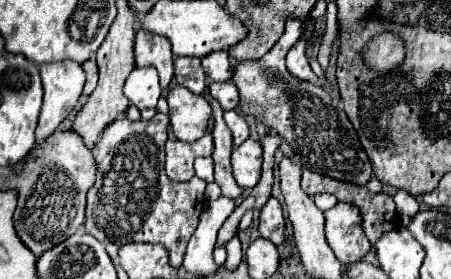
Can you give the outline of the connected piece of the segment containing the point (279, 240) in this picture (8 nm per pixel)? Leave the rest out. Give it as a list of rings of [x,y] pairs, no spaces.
[[[271,197],[263,209],[261,209],[261,215],[259,215],[259,233],[261,237],[273,241],[277,247],[283,245],[285,241],[285,219],[283,219],[283,209],[281,209],[281,203]]]

